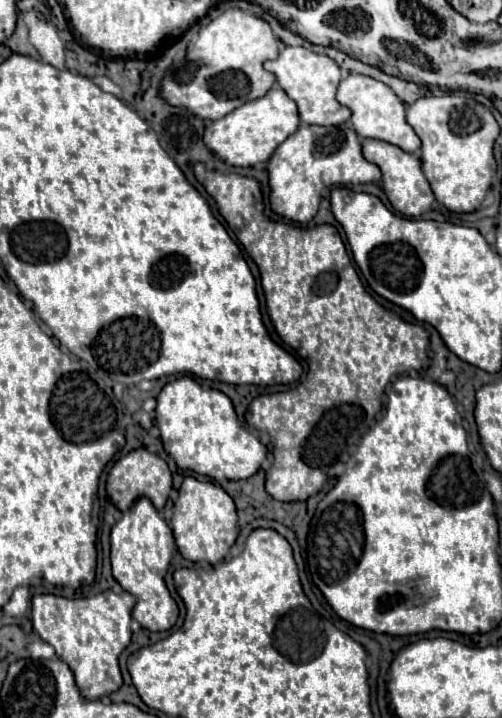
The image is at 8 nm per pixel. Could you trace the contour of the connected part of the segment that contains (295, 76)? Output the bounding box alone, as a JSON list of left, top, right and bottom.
[265,47,351,125]

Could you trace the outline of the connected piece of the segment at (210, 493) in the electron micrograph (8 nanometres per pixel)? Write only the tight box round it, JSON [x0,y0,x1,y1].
[173,477,237,565]

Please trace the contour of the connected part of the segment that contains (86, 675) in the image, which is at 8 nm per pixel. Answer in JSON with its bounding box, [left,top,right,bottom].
[31,591,135,699]

